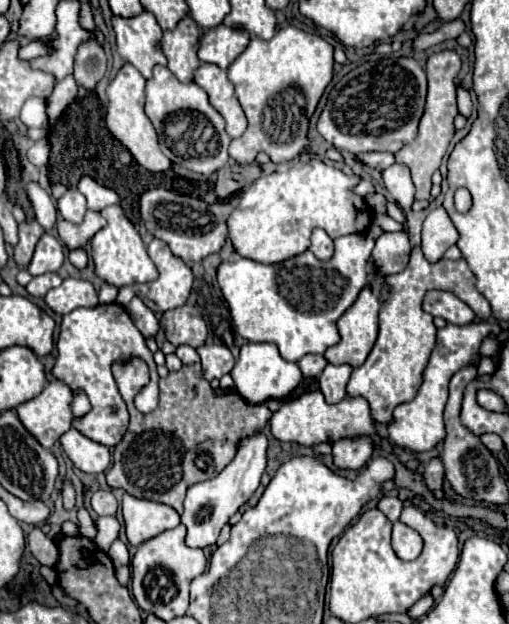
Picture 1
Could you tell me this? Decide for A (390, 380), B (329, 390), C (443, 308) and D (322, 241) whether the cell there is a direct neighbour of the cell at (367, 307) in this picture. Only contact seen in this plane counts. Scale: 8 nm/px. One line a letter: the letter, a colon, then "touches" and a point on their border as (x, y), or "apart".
A: touches (376, 338)
B: touches (340, 364)
C: apart
D: apart

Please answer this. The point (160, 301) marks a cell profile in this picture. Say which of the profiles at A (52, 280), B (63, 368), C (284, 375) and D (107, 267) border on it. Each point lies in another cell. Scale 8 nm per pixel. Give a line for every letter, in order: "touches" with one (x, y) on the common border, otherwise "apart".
A: apart
B: touches (120, 304)
C: apart
D: touches (152, 263)

